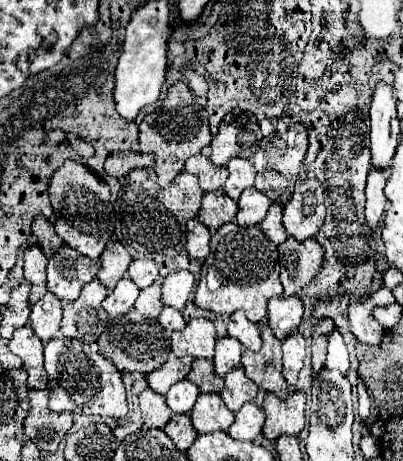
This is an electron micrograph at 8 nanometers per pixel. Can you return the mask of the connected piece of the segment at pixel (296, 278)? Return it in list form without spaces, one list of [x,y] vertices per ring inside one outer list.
[[[287,238],[283,244],[279,244],[279,264],[281,264],[283,296],[299,294],[321,270],[323,248],[313,238],[303,242]]]

